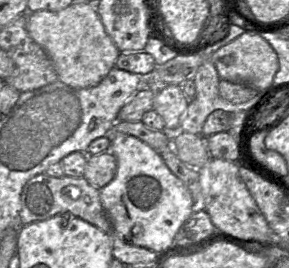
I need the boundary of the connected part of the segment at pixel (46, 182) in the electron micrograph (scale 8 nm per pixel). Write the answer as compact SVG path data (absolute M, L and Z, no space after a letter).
M45 173L31 178L21 193L20 229L33 222L47 220L53 216L70 213L101 229L112 233L111 222L100 198L100 189L90 184L84 177L51 177Z

